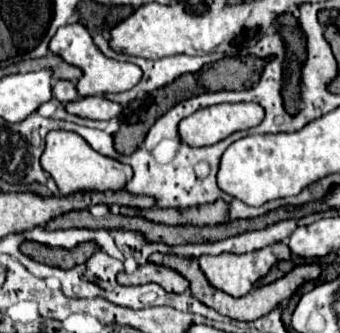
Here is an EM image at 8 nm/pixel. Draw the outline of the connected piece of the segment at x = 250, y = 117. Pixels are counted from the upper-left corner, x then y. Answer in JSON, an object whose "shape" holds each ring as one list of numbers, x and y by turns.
{"shape":[[221,103,199,109,179,125,181,141,191,147,207,147,223,141,235,131,255,127,263,121,265,111,259,103]]}

